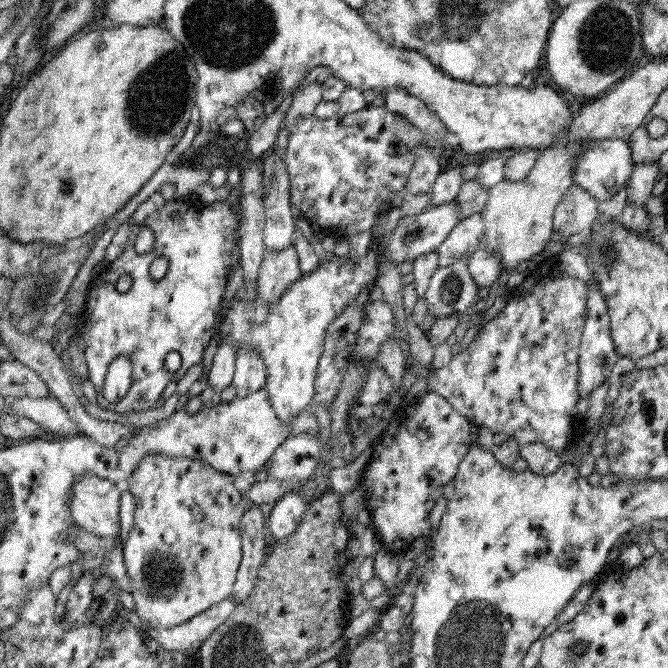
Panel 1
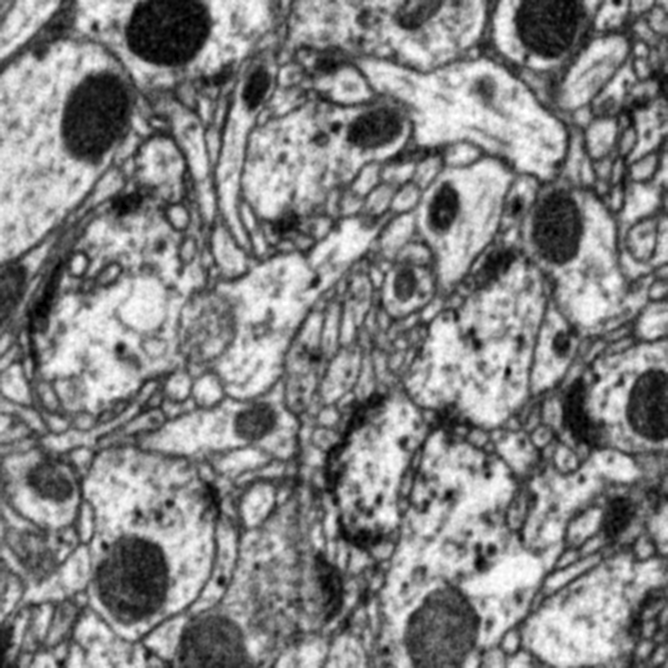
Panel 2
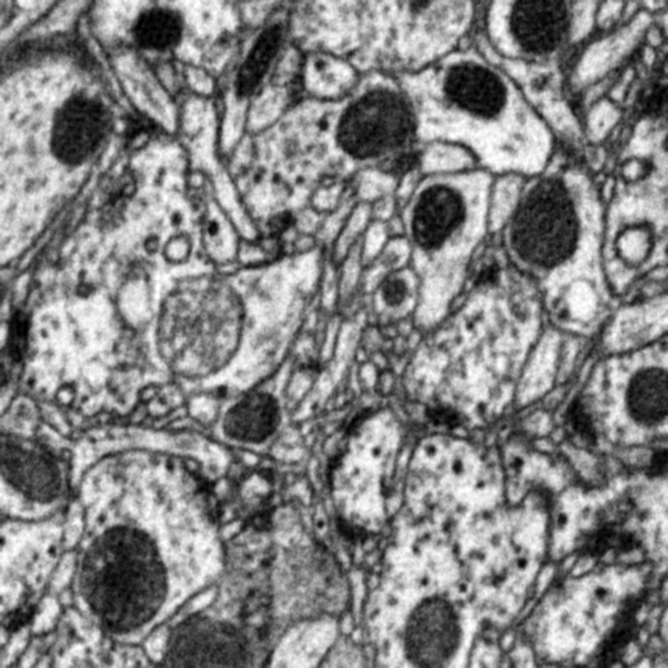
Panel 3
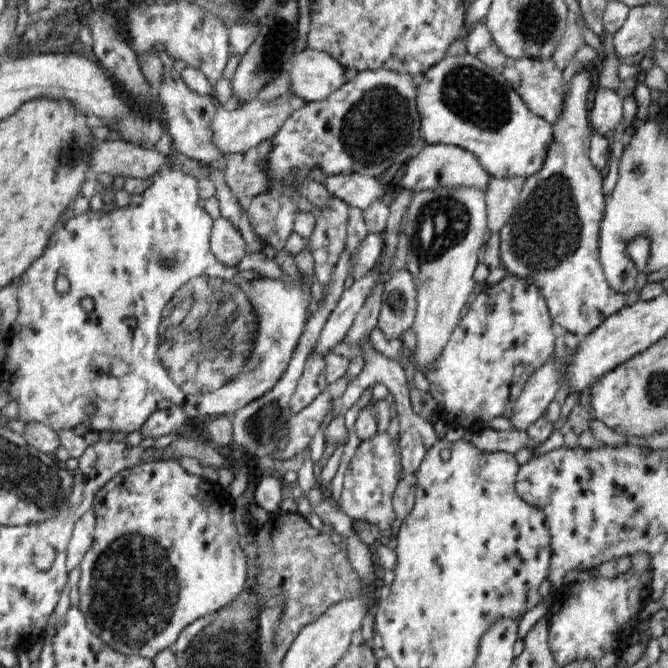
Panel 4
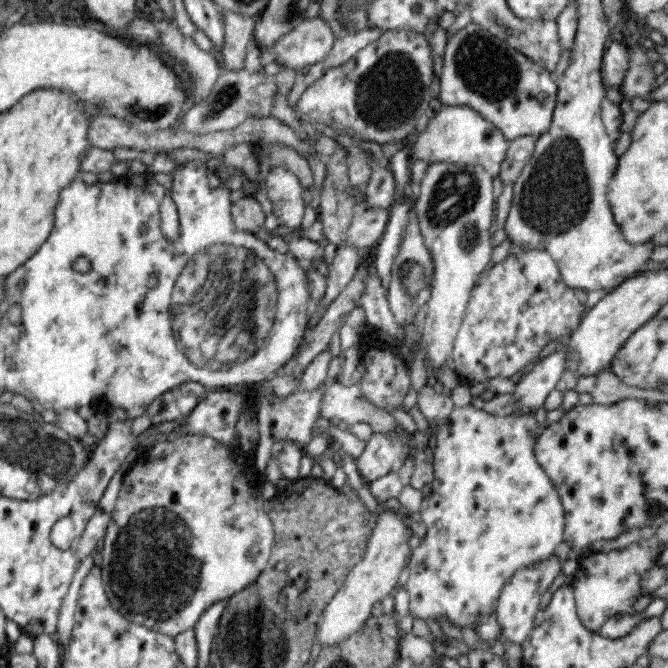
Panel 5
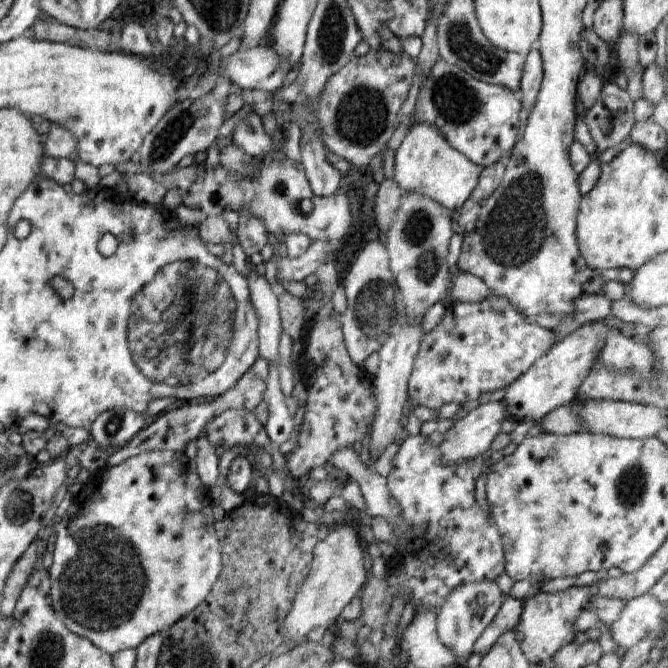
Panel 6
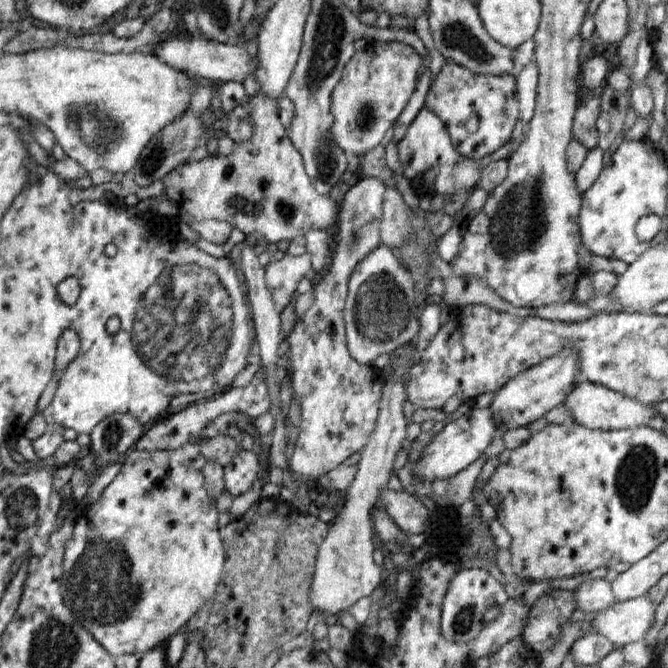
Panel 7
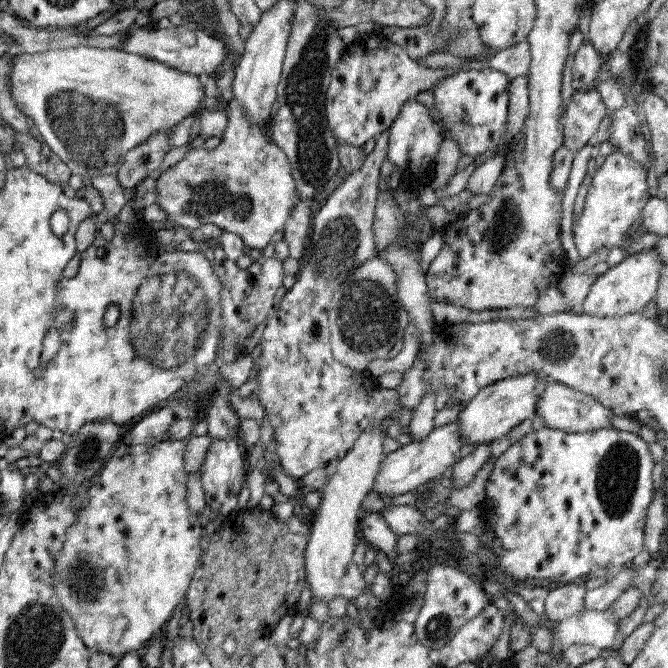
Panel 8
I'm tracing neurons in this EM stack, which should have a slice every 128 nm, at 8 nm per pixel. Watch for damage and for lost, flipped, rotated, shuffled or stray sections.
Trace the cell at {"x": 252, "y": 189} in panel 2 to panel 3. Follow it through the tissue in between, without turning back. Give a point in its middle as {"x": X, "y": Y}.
{"x": 315, "y": 138}

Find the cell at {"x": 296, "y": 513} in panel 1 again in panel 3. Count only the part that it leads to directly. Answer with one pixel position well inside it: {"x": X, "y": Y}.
{"x": 255, "y": 489}

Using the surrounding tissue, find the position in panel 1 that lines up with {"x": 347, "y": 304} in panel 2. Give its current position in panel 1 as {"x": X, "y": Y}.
{"x": 383, "y": 311}

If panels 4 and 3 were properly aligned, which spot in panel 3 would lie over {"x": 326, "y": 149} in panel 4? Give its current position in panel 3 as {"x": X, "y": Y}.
{"x": 317, "y": 142}

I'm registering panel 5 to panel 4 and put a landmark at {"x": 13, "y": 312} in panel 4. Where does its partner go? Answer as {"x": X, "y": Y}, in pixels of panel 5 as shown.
{"x": 35, "y": 290}

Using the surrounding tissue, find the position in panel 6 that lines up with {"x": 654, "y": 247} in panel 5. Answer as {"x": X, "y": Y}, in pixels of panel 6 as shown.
{"x": 621, "y": 284}

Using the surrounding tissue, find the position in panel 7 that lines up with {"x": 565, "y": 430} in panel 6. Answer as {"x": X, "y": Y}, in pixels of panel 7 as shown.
{"x": 575, "y": 425}

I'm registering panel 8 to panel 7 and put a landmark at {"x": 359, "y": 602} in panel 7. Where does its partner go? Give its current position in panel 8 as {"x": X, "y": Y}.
{"x": 346, "y": 604}

